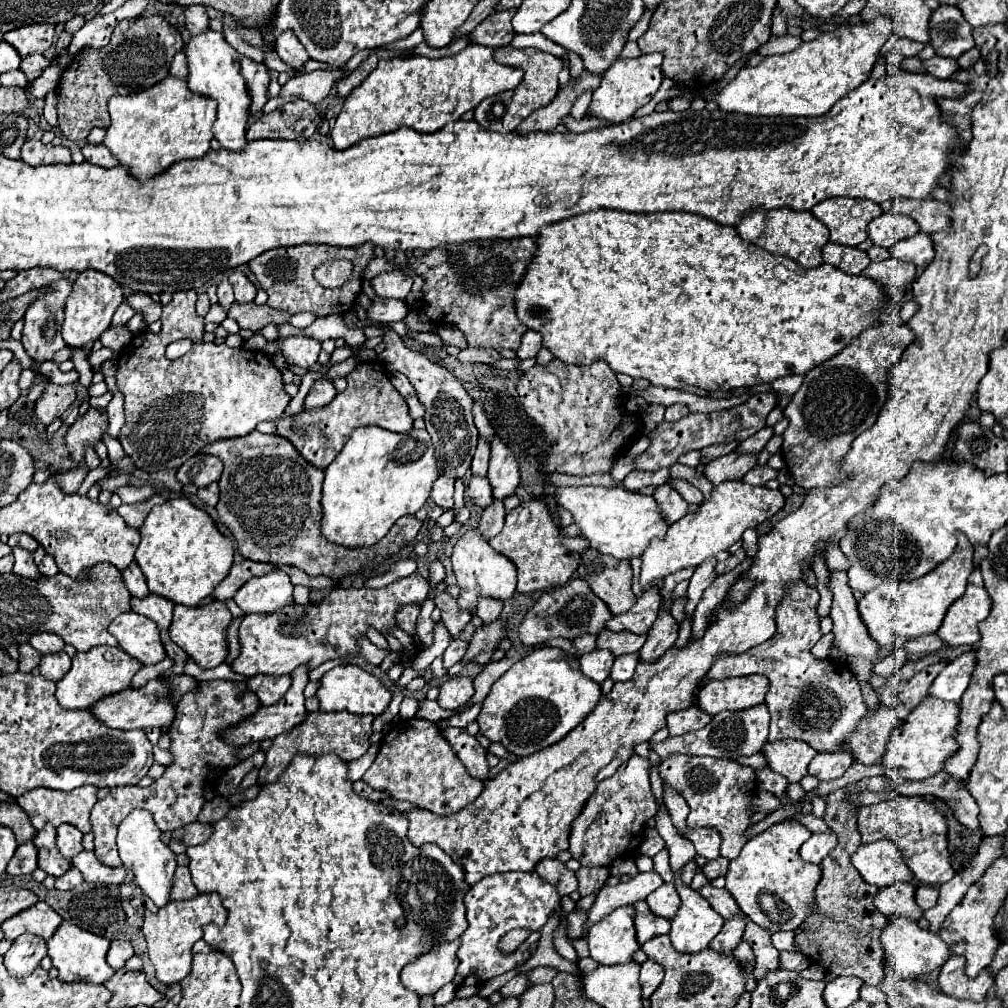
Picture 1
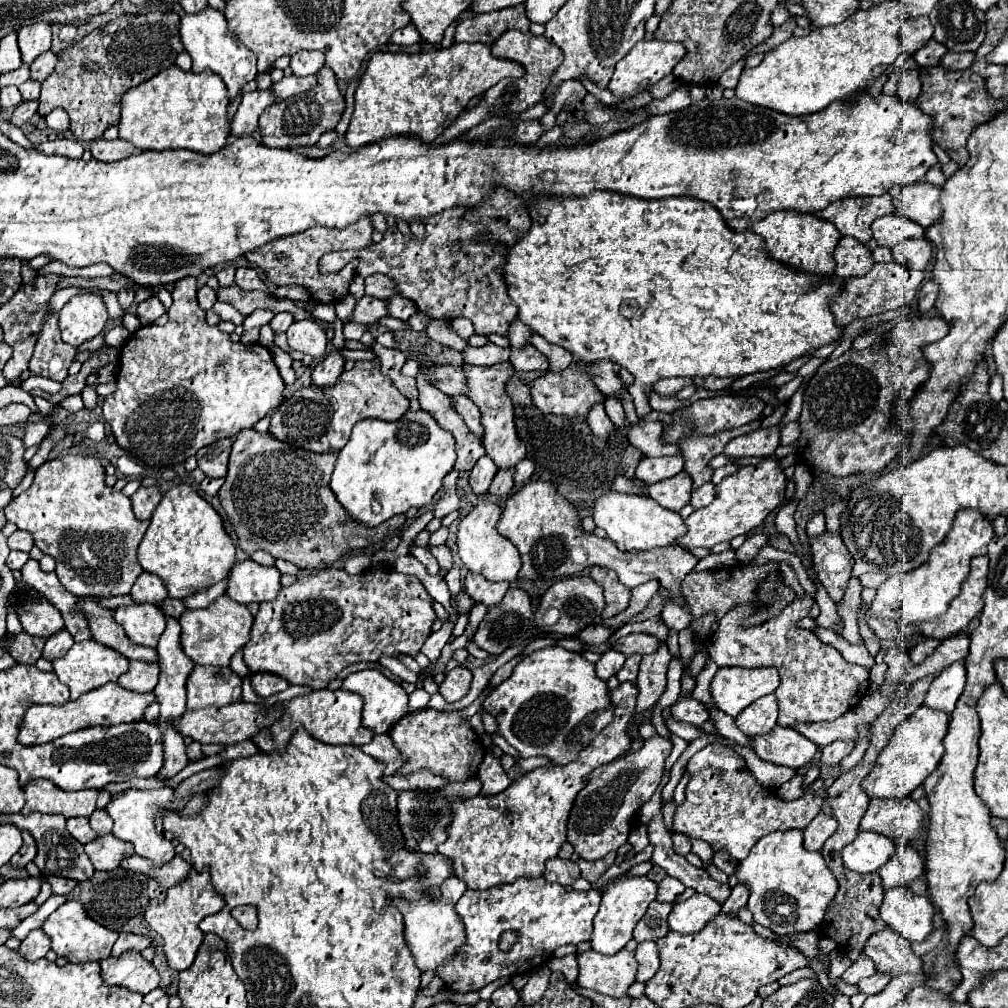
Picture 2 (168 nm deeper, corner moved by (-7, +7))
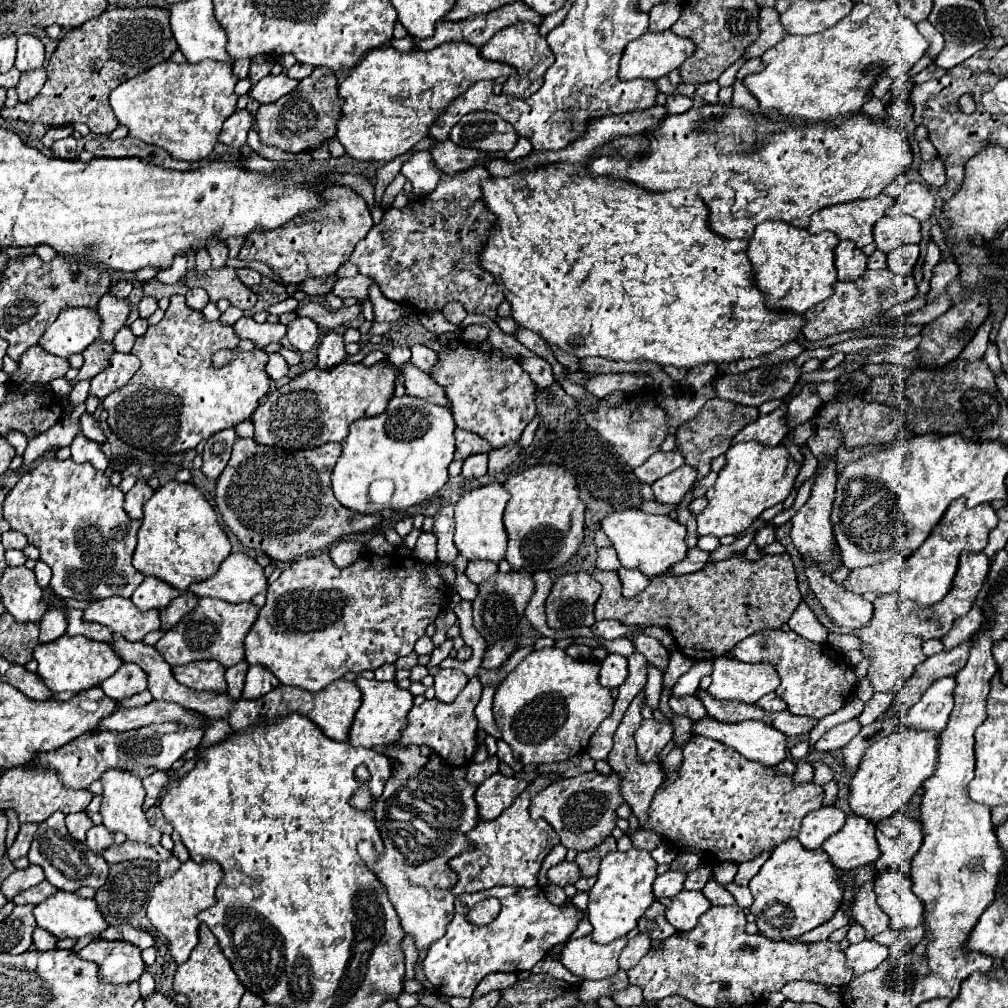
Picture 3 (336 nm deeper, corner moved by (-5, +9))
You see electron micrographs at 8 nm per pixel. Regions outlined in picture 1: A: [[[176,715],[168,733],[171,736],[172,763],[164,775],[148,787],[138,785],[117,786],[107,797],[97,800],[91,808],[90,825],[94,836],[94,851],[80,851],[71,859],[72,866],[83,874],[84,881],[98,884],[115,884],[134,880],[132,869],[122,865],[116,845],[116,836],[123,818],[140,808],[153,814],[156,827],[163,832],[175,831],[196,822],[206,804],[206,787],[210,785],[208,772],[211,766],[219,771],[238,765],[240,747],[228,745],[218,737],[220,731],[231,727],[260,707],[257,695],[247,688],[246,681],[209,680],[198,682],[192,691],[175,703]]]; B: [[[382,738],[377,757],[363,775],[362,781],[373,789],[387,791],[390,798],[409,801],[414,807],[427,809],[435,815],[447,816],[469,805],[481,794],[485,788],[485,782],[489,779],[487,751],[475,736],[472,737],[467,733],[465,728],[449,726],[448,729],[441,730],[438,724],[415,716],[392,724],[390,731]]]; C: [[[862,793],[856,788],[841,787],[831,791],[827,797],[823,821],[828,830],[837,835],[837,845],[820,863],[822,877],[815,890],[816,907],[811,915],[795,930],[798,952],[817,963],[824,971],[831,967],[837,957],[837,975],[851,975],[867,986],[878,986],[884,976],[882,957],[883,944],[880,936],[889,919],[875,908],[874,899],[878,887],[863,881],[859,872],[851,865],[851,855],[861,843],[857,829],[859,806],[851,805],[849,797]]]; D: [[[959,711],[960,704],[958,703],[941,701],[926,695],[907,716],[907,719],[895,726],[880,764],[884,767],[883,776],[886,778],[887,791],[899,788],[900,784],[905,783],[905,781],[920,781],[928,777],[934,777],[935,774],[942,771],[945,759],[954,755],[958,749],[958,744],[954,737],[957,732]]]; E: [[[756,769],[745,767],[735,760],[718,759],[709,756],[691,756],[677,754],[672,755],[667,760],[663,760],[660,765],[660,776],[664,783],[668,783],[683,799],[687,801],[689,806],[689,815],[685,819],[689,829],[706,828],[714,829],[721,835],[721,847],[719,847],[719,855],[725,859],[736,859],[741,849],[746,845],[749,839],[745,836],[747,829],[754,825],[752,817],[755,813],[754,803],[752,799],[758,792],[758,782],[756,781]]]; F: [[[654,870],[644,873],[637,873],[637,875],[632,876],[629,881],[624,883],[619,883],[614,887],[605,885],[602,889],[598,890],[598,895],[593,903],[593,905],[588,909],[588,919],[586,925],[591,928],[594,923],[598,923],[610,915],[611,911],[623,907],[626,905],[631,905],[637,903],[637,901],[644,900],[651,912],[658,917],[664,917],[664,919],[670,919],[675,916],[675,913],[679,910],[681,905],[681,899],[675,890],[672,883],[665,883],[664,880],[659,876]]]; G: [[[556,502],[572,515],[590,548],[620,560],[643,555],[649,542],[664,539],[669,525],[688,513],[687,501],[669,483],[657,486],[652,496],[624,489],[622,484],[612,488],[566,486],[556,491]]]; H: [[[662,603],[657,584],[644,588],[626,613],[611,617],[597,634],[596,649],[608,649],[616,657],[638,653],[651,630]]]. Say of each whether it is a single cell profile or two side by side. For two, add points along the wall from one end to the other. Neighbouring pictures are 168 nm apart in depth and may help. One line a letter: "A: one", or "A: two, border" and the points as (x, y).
A: two, border (94, 851), (94, 854), (105, 864), (109, 866), (121, 865)
B: two, border (443, 730), (443, 737), (466, 770), (475, 778), (479, 778), (484, 782)
C: one
D: one
E: one
F: two, border (664, 882), (653, 890), (643, 899)
G: two, border (652, 495), (659, 510), (668, 525)
H: two, border (603, 628), (615, 632), (625, 630), (636, 634), (645, 634)

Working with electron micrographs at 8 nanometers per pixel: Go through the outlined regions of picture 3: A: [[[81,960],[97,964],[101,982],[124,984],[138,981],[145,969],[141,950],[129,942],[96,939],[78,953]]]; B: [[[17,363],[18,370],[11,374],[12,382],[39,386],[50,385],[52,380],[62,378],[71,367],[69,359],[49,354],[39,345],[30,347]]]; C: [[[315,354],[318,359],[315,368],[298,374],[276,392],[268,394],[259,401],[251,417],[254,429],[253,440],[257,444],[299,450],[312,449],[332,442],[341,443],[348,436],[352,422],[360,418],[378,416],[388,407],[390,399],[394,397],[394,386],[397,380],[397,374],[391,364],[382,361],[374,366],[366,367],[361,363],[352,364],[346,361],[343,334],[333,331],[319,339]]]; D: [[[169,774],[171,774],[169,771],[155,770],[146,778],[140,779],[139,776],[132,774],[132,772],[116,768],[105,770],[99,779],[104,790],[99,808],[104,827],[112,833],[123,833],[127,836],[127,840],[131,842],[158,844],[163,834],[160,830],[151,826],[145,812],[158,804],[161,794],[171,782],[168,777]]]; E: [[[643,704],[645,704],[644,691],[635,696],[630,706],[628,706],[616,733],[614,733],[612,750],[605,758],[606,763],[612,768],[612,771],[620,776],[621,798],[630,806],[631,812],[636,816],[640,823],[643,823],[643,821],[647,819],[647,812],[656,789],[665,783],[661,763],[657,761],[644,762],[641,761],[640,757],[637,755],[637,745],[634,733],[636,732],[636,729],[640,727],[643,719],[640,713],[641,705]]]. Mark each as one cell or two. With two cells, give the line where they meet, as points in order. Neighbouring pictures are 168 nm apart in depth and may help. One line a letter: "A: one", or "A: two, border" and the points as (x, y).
A: one
B: one
C: two, border (345, 360), (327, 369), (323, 369), (317, 364)
D: two, border (143, 779), (144, 799), (141, 807), (144, 812)
E: one

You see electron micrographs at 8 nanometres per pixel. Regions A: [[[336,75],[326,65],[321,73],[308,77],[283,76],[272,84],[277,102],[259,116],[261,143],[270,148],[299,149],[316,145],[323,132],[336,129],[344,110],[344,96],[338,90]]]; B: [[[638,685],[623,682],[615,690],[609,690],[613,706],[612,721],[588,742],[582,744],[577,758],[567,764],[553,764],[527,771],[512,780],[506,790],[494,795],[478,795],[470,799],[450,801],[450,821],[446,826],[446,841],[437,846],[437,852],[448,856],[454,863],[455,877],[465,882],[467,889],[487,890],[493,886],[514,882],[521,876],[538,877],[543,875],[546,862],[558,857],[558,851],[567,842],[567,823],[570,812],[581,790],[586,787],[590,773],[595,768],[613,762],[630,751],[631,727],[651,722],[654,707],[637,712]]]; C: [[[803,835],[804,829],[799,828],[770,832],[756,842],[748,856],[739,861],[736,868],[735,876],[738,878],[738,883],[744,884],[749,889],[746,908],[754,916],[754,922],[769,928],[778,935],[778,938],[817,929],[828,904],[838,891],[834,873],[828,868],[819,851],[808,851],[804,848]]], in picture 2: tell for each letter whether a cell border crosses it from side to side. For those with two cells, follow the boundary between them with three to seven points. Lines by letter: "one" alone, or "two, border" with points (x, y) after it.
A: two, border (317, 75), (317, 83), (307, 91), (296, 93), (277, 101)
B: one
C: one

